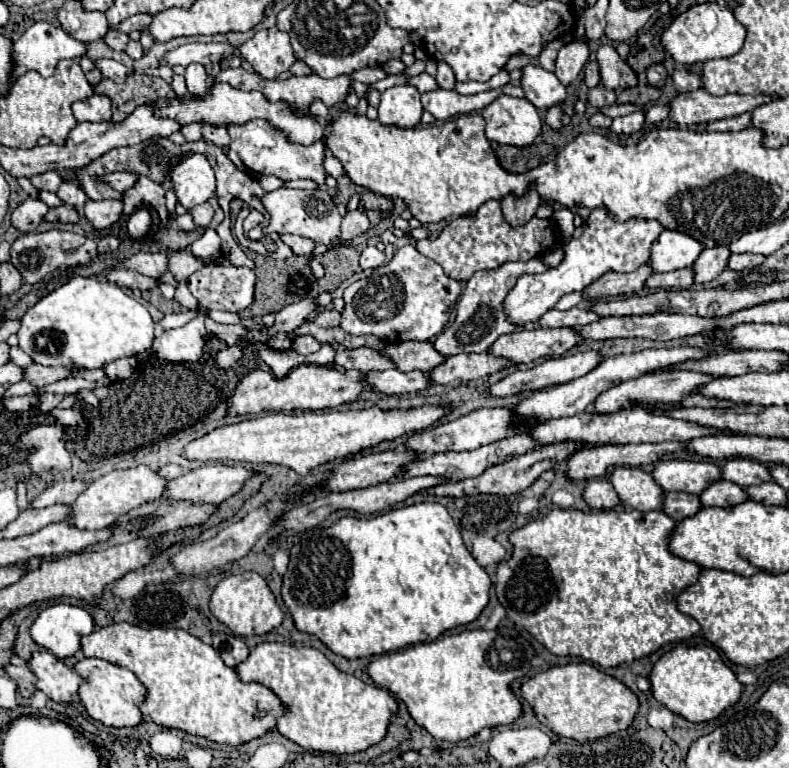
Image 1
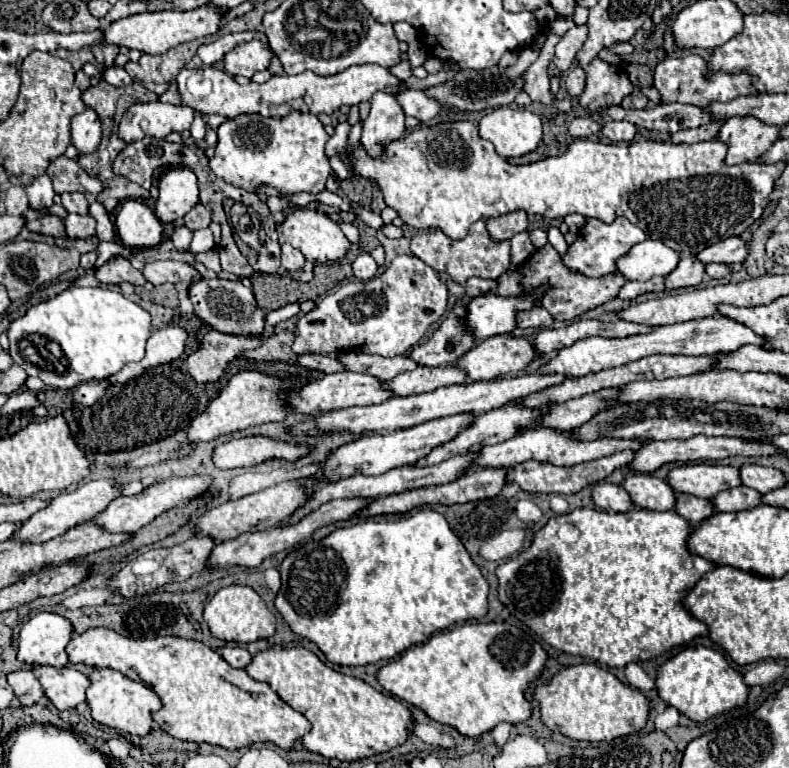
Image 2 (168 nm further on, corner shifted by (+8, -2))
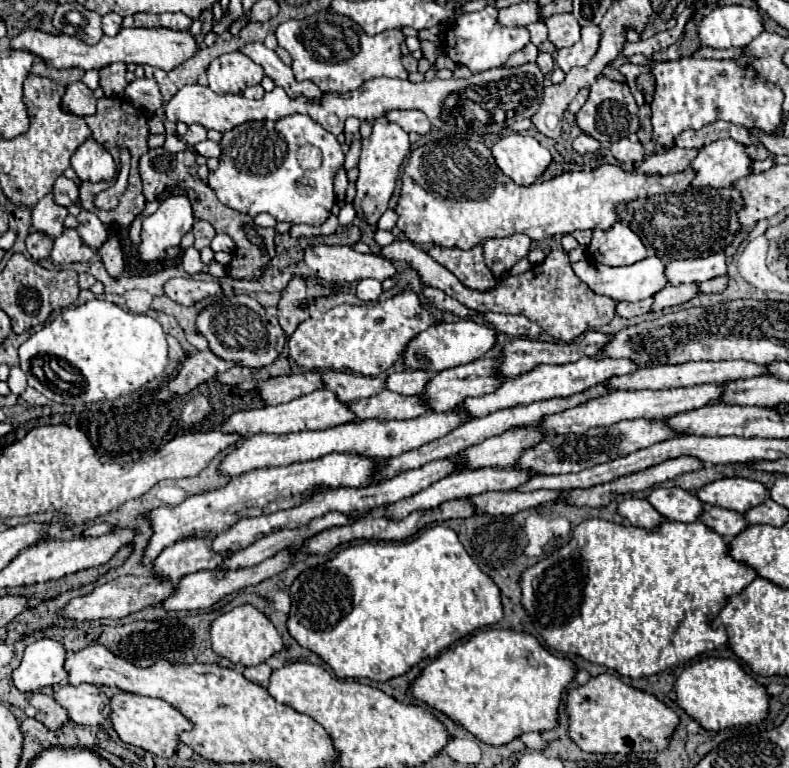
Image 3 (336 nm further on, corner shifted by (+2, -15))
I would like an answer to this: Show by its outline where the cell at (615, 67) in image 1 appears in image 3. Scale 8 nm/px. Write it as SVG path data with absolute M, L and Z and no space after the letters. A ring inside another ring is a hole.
M599 76L597 82L589 88L587 102L575 114L575 122L581 128L581 132L585 132L587 136L593 136L601 144L607 144L607 142L617 142L617 140L629 136L629 132L635 134L639 130L637 112L639 112L639 106L627 84L613 82L609 78Z

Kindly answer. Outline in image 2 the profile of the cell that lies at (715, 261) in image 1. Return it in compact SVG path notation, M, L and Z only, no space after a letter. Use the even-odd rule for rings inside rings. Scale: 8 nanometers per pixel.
M695 255L685 257L679 261L679 265L665 277L667 291L681 289L681 287L697 287L705 277L705 265L695 259Z

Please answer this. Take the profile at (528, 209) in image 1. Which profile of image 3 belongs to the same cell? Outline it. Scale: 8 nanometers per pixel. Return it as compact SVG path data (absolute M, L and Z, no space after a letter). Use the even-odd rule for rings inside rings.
M513 234L507 238L491 238L481 246L487 268L493 272L493 276L501 276L527 256L531 250L531 238L525 234Z

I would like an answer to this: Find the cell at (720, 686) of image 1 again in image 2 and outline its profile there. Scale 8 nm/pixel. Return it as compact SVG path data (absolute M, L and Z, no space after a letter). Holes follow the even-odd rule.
M686 646L683 651L667 659L657 669L655 685L659 697L667 705L675 707L681 715L687 715L698 723L704 723L709 717L743 705L749 695L749 687L743 683L741 675L727 663L723 653L704 646Z

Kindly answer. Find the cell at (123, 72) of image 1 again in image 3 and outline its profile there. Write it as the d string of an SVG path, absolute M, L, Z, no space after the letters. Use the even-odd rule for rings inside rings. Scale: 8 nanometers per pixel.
M137 78L125 90L125 96L133 106L141 108L147 116L153 116L163 106L163 96L159 84L153 78Z

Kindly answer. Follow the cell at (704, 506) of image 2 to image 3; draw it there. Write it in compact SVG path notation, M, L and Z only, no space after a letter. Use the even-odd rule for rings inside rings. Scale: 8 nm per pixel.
M717 506L705 508L705 512L701 514L701 522L729 540L741 534L749 526L745 520L745 514L739 514L727 508L717 508Z

